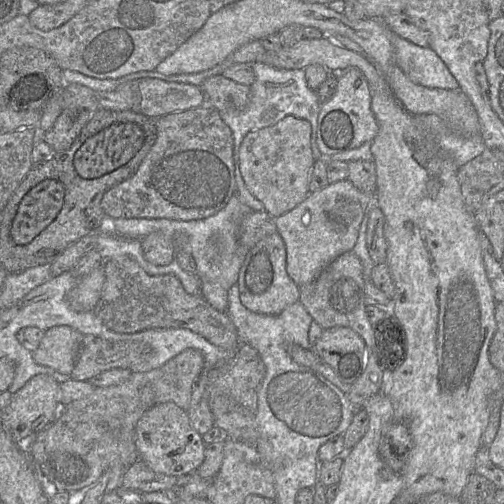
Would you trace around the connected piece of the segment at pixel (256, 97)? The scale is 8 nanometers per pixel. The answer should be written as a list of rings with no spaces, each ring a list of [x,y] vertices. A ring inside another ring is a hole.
[[[257,62],[253,64],[255,80],[250,85],[250,97],[248,104],[244,109],[237,112],[219,112],[223,121],[230,127],[233,133],[234,148],[233,161],[236,182],[236,195],[252,211],[265,211],[261,201],[251,194],[246,187],[240,172],[239,147],[243,138],[253,130],[273,125],[287,116],[293,116],[307,120],[311,125],[311,149],[317,158],[323,158],[320,155],[317,146],[317,124],[318,114],[321,104],[316,91],[310,89],[307,85],[304,69],[279,69],[268,64]],[[271,109],[277,110],[277,115],[269,117]]]

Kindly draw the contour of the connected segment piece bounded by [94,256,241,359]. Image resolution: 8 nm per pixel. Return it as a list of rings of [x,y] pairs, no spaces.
[[[128,256],[105,260],[103,268],[105,280],[94,312],[108,329],[133,334],[145,329],[186,328],[217,346],[227,359],[240,348],[236,328],[227,314],[213,308],[202,296],[188,294],[176,276],[149,275]]]

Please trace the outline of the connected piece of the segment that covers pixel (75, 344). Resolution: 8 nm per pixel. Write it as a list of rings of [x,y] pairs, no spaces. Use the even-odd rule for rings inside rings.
[[[69,326],[52,327],[45,331],[39,344],[33,348],[33,359],[41,366],[49,367],[61,374],[70,375],[79,355],[83,338],[84,335],[82,333]]]

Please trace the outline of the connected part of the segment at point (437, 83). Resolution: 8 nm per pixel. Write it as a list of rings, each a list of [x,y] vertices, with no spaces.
[[[391,31],[394,63],[414,84],[433,89],[459,89],[446,64],[428,47],[420,47]]]

